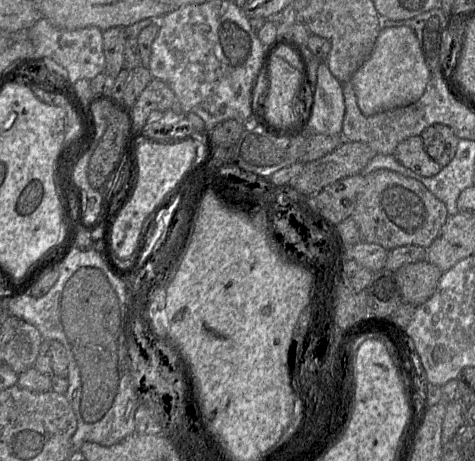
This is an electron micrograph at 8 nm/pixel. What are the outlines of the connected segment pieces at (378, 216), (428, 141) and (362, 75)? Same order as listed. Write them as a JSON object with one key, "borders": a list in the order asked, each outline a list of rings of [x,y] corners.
{"borders":[[[[387,169],[366,176],[366,186],[357,196],[350,216],[358,225],[360,241],[375,243],[390,251],[405,245],[428,248],[446,222],[446,205],[421,182]]],[[[433,124],[421,133],[427,154],[441,167],[445,167],[455,156],[459,138],[452,129],[443,124]]],[[[403,25],[380,30],[370,56],[352,75],[350,82],[359,109],[364,115],[371,116],[416,102],[431,76],[414,30]]]]}

